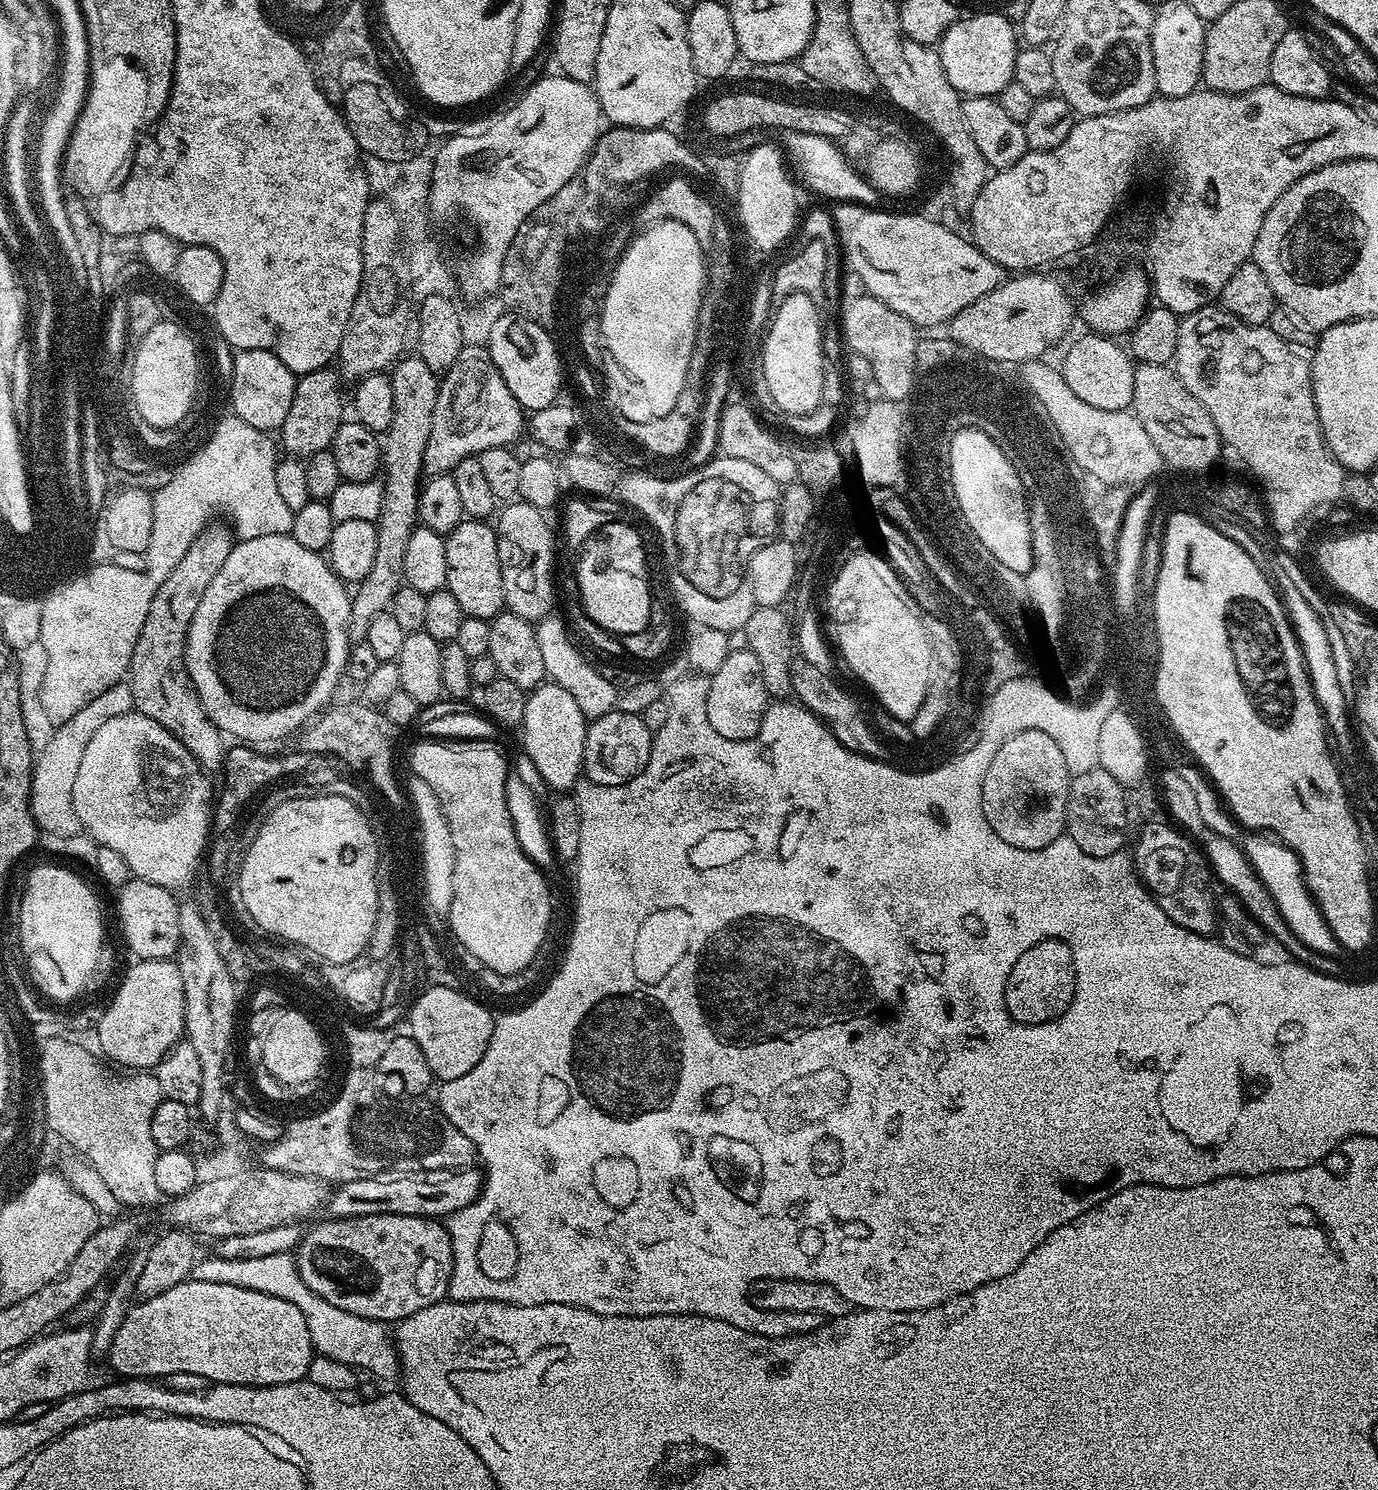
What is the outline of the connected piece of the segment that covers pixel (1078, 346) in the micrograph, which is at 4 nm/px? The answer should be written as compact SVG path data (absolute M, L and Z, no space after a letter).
M1084 334L1088 336L1080 336L1073 343L1067 345L1067 364L1062 371L1066 385L1078 398L1089 405L1097 407L1100 410L1120 411L1123 412L1131 405L1133 390L1133 361L1125 352L1125 349L1116 345L1115 339L1102 336L1099 334Z

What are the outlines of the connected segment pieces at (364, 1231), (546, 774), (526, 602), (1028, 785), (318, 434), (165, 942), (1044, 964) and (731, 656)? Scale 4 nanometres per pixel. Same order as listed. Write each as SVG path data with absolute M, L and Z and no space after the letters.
M374 1214L373 1216L342 1217L340 1219L324 1218L321 1224L313 1226L309 1232L301 1235L300 1243L294 1249L296 1269L318 1298L326 1298L330 1306L338 1306L338 1310L346 1310L346 1314L358 1314L358 1318L370 1318L381 1322L399 1322L418 1314L418 1310L426 1310L426 1306L434 1306L448 1296L448 1285L452 1282L452 1240L448 1237L447 1227L439 1219L427 1217L403 1217L402 1214Z
M545 682L527 693L524 715L518 725L524 739L524 752L536 772L560 794L575 789L584 767L584 743L589 721L585 719L574 697L562 686Z
M508 502L500 512L500 521L495 521L496 541L498 542L498 562L502 570L502 590L504 608L518 618L529 622L539 622L553 611L552 603L556 596L552 593L552 528L543 511L533 504Z
M1006 746L1002 752L992 755L990 766L982 782L982 810L986 814L986 822L1002 838L1002 842L1010 842L1010 846L1018 846L1022 850L1038 850L1050 842L1054 842L1065 831L1068 818L1068 786L1070 780L1048 780L1050 770L1054 768L1067 768L1067 766L1048 766L1050 756L1056 762L1066 762L1062 751L1046 752L1046 754L1030 754L1020 756L1022 752L1012 752L1012 746Z
M331 371L305 372L297 379L294 398L290 402L290 414L286 414L286 422L279 429L278 440L289 457L307 458L315 452L323 452L332 443L344 416L344 404L340 401L340 388L331 376Z
M129 878L119 886L118 893L120 897L116 900L116 912L120 915L120 928L124 931L124 940L128 943L128 948L133 952L136 958L140 960L163 960L177 955L180 942L180 914L181 905L176 905L173 889L163 888L162 886L154 886L145 880Z
M1043 940L1030 946L1030 950L1014 962L1014 970L1010 970L1006 978L1004 1005L1009 1018L1017 1024L1050 1022L1068 1009L1075 989L1076 971L1071 950L1063 940Z
M740 646L737 652L736 649L729 651L722 666L718 666L718 670L711 673L708 681L706 718L710 718L710 726L714 726L714 730L718 734L722 734L722 738L749 740L757 736L765 727L764 715L768 712L768 703L770 703L770 697L766 690L766 682L762 682L762 666L758 662L758 658L744 646Z

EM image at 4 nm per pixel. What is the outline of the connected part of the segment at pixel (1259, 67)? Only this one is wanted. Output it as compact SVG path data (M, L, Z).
M1231 5L1226 14L1207 25L1200 71L1203 87L1213 92L1249 92L1265 83L1274 46L1278 46L1278 38L1282 38L1284 31L1286 29L1281 24L1276 24L1276 20L1264 20L1254 26L1252 20L1234 16L1234 6Z

